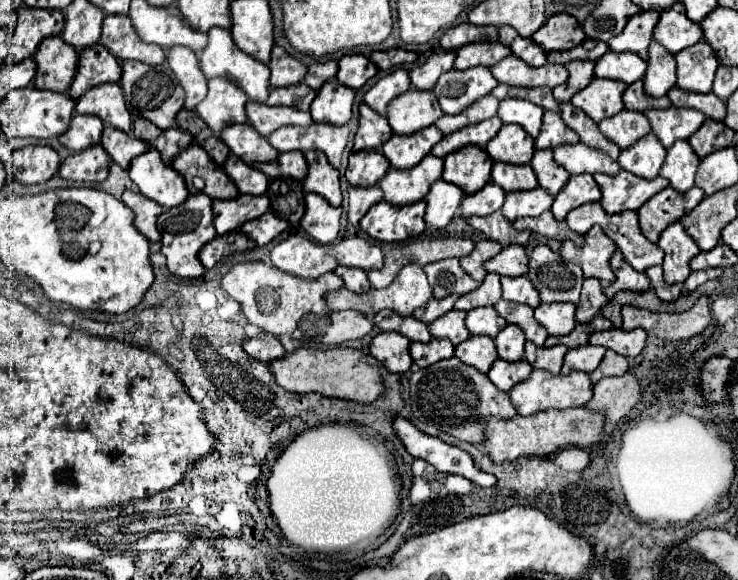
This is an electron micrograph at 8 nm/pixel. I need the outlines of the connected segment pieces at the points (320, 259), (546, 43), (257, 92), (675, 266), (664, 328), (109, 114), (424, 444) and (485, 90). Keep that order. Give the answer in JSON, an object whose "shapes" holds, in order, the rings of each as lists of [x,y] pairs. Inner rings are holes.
{"shapes":[[[[289,236],[287,240],[279,242],[273,250],[271,250],[271,262],[275,268],[305,278],[305,280],[315,280],[319,276],[323,276],[325,272],[333,272],[337,266],[353,266],[353,268],[361,268],[361,270],[379,270],[383,268],[383,254],[379,246],[369,244],[367,240],[355,236],[351,240],[343,240],[339,244],[315,244],[309,238],[303,236]]],[[[553,14],[535,34],[533,40],[545,52],[563,52],[579,46],[585,40],[585,32],[581,24],[569,14]]],[[[211,28],[211,32],[209,32],[209,46],[201,54],[199,68],[201,68],[201,72],[207,78],[217,78],[217,76],[227,74],[255,102],[263,104],[267,100],[267,96],[269,96],[269,66],[259,62],[259,60],[255,60],[255,58],[251,58],[249,54],[241,52],[235,46],[229,30],[225,30],[225,28]]],[[[675,222],[663,230],[657,246],[665,252],[663,262],[665,282],[667,284],[685,282],[687,276],[691,274],[689,260],[699,252],[699,246],[693,244],[693,238],[683,230],[679,222]]],[[[701,296],[699,302],[681,314],[657,314],[639,310],[635,306],[623,306],[623,330],[643,328],[653,332],[661,340],[689,340],[701,334],[711,322],[709,298]]],[[[101,84],[91,88],[77,100],[75,110],[79,114],[99,116],[105,124],[131,132],[131,114],[125,106],[125,96],[119,84]]],[[[401,416],[395,418],[395,430],[411,456],[433,464],[439,472],[465,476],[467,480],[471,480],[477,486],[495,486],[495,482],[497,482],[495,476],[479,470],[475,466],[473,458],[467,456],[469,452],[459,450],[457,446],[449,446],[447,442],[443,442],[439,438],[419,432],[409,420],[405,420]]],[[[469,68],[467,72],[451,70],[445,72],[433,92],[445,114],[459,114],[479,98],[487,96],[497,86],[489,68]]]]}

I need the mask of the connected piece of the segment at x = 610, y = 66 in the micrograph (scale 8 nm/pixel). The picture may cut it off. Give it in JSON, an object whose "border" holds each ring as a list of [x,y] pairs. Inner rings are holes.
{"border":[[[607,52],[601,60],[595,62],[595,76],[607,80],[619,80],[625,84],[633,84],[645,76],[645,62],[639,56],[629,52]]]}

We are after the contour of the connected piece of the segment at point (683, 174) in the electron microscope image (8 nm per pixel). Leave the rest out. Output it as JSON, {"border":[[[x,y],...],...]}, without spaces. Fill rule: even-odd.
{"border":[[[677,140],[669,150],[665,164],[659,170],[659,176],[671,182],[671,188],[677,192],[687,192],[693,186],[695,172],[699,166],[699,158],[687,144],[687,140]]]}

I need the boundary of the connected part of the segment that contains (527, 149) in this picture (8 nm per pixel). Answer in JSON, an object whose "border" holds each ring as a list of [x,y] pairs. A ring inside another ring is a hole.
{"border":[[[505,124],[499,130],[499,136],[495,136],[495,140],[491,140],[491,144],[487,144],[485,150],[495,162],[523,166],[531,162],[535,146],[533,138],[527,136],[523,128],[519,128],[517,124]]]}

